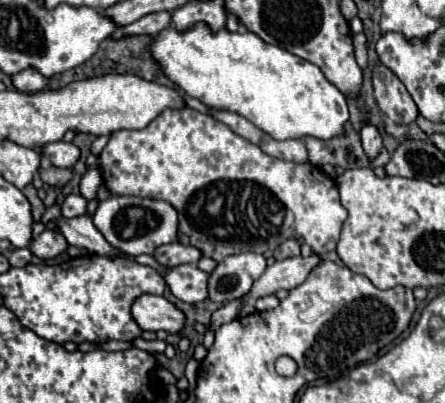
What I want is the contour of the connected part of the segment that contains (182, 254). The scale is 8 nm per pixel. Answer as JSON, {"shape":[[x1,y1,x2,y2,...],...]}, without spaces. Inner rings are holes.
{"shape":[[168,243,168,245,156,247,152,257,164,267,176,267,176,265,184,265,184,263,198,263,198,259,202,255,194,247,180,245,180,243]]}

